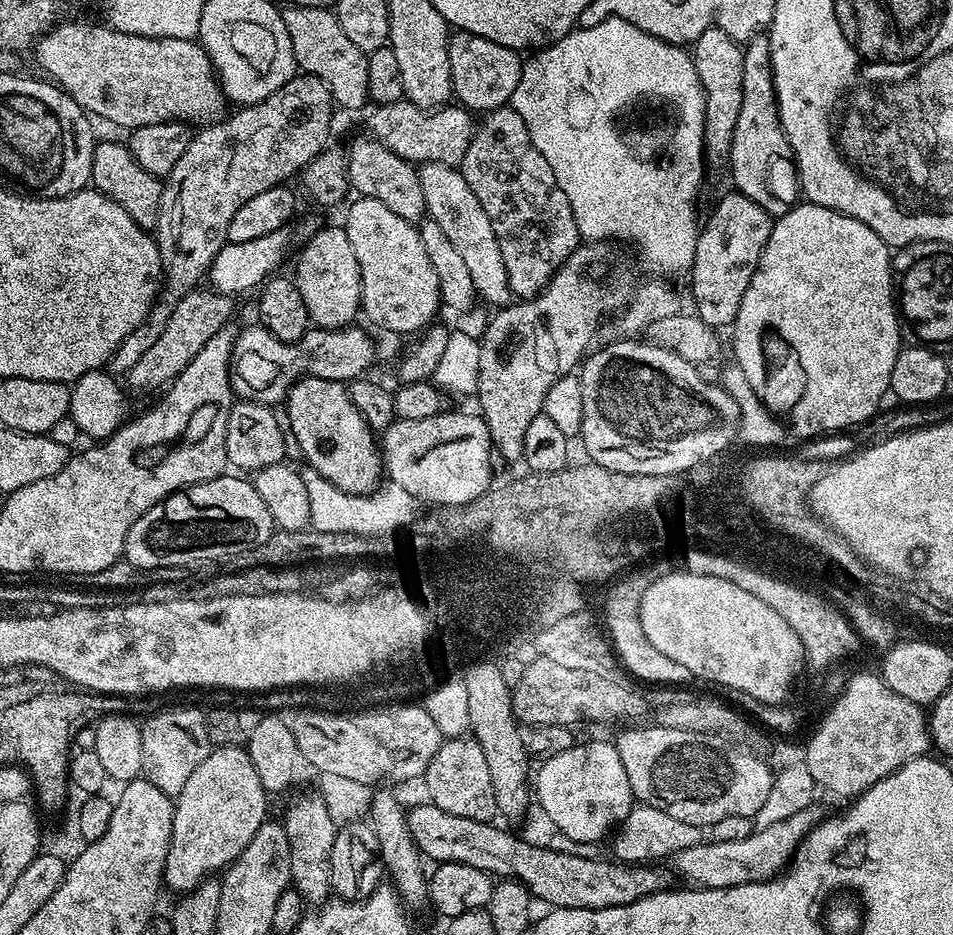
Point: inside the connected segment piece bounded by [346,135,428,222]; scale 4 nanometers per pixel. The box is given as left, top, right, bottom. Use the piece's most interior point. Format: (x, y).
(373, 169)

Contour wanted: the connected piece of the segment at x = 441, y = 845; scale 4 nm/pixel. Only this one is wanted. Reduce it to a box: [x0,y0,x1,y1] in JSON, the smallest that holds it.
[407,802,673,908]

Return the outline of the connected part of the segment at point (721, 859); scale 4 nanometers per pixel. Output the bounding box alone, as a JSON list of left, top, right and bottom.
[670,806,822,888]

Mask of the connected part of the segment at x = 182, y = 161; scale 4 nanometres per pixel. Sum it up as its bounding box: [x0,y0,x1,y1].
[108,74,334,374]

